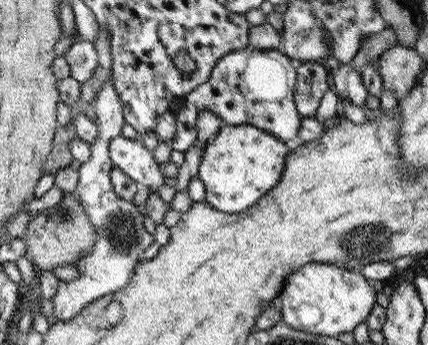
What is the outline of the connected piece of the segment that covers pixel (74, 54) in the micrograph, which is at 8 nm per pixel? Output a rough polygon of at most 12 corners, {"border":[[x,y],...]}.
{"border":[[81,39],[64,58],[70,77],[80,84],[98,69],[94,44]]}

